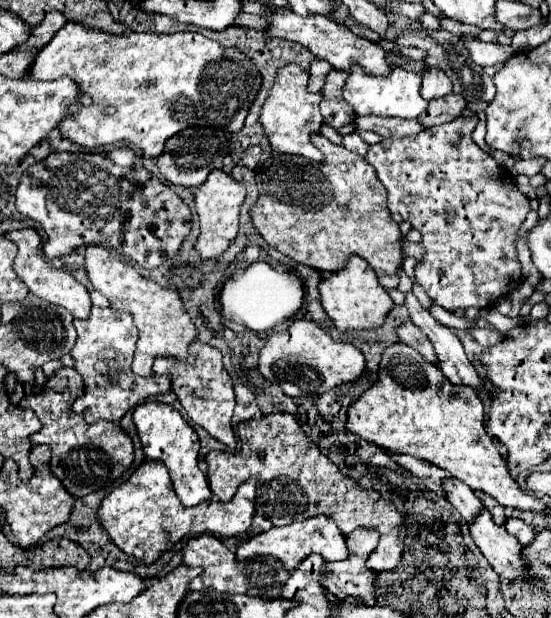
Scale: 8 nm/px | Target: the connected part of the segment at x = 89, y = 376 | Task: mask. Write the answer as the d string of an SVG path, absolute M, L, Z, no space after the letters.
M92 307L90 317L76 319L74 327L78 331L78 339L70 355L74 359L74 369L84 379L84 393L72 403L72 411L80 413L88 425L96 423L98 419L120 421L122 415L134 405L170 391L170 377L160 377L160 375L138 377L130 369L138 339L138 331L134 327L132 315L112 311L110 307L106 309Z

